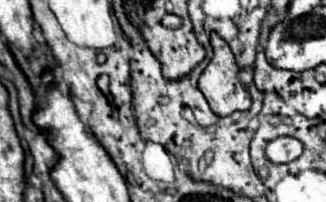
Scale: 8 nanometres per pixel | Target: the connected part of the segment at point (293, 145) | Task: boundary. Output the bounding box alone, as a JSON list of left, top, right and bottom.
[266,136,304,164]

